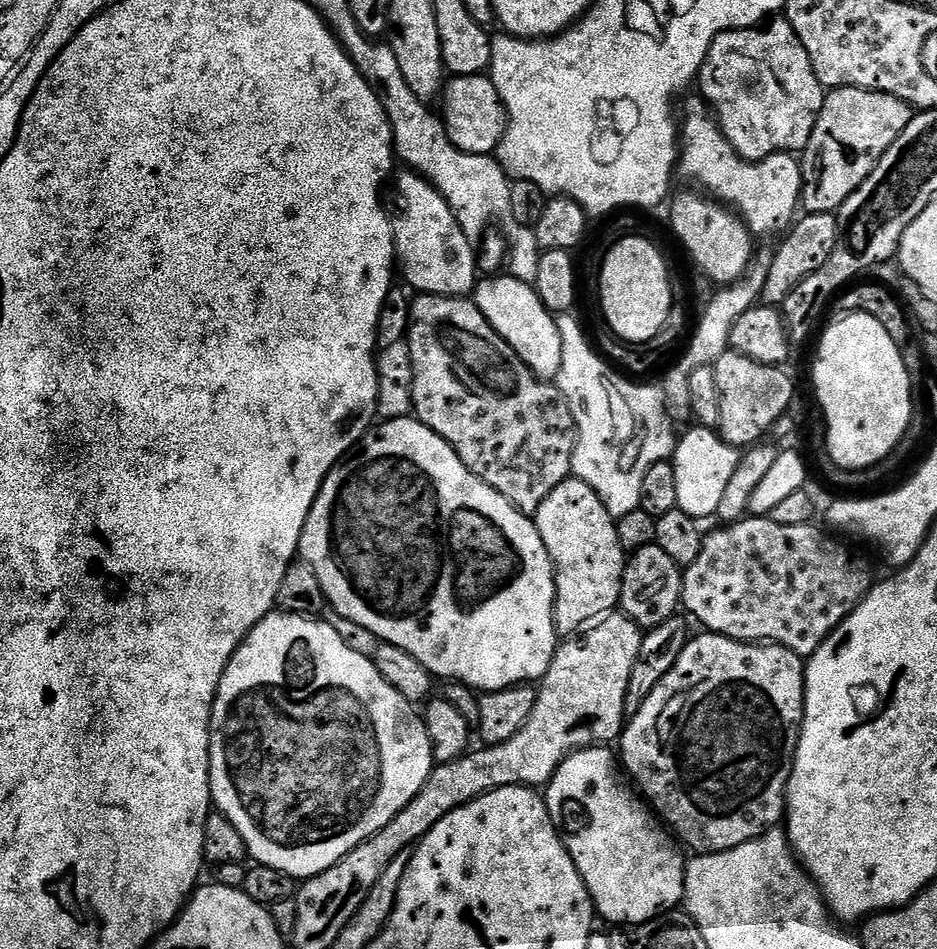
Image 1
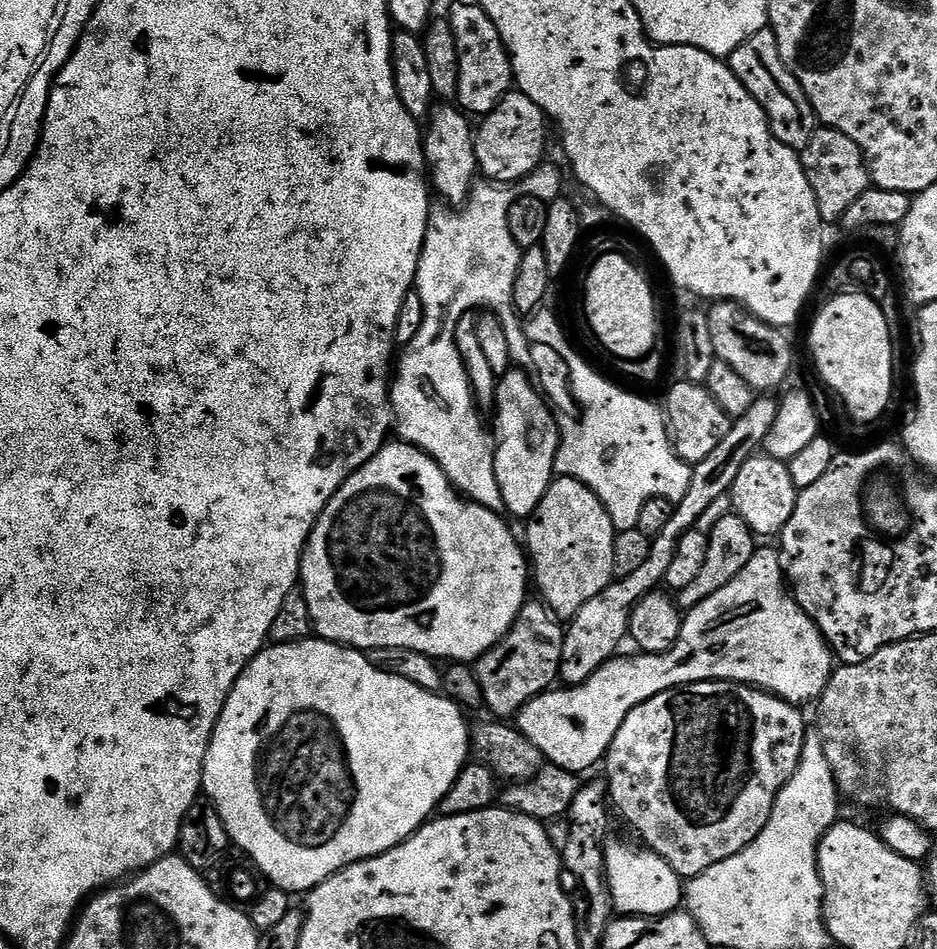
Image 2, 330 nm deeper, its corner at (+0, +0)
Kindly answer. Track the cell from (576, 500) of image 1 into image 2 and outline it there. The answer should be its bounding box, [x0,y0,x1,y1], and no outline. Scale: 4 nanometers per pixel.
[526,478,616,621]

